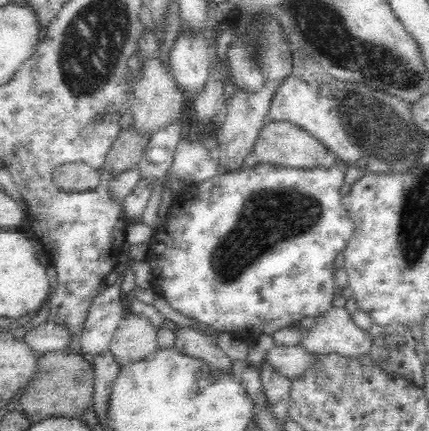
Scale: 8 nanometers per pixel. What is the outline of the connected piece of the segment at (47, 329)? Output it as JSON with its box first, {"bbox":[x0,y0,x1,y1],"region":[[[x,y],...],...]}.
{"bbox":[22,318,70,355],"region":[[[48,318],[43,323],[27,329],[22,341],[38,355],[67,346],[70,333],[67,325]]]}

